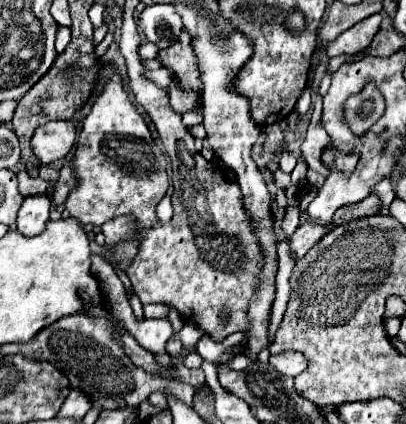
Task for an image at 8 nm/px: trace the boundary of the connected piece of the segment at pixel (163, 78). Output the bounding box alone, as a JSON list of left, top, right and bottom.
[148,67,172,87]

